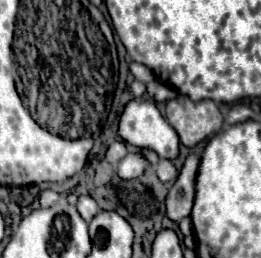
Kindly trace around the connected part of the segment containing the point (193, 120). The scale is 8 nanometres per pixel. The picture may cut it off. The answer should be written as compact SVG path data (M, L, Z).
M184 94L166 102L166 120L188 148L194 148L198 142L216 134L224 122L214 100L192 102Z

